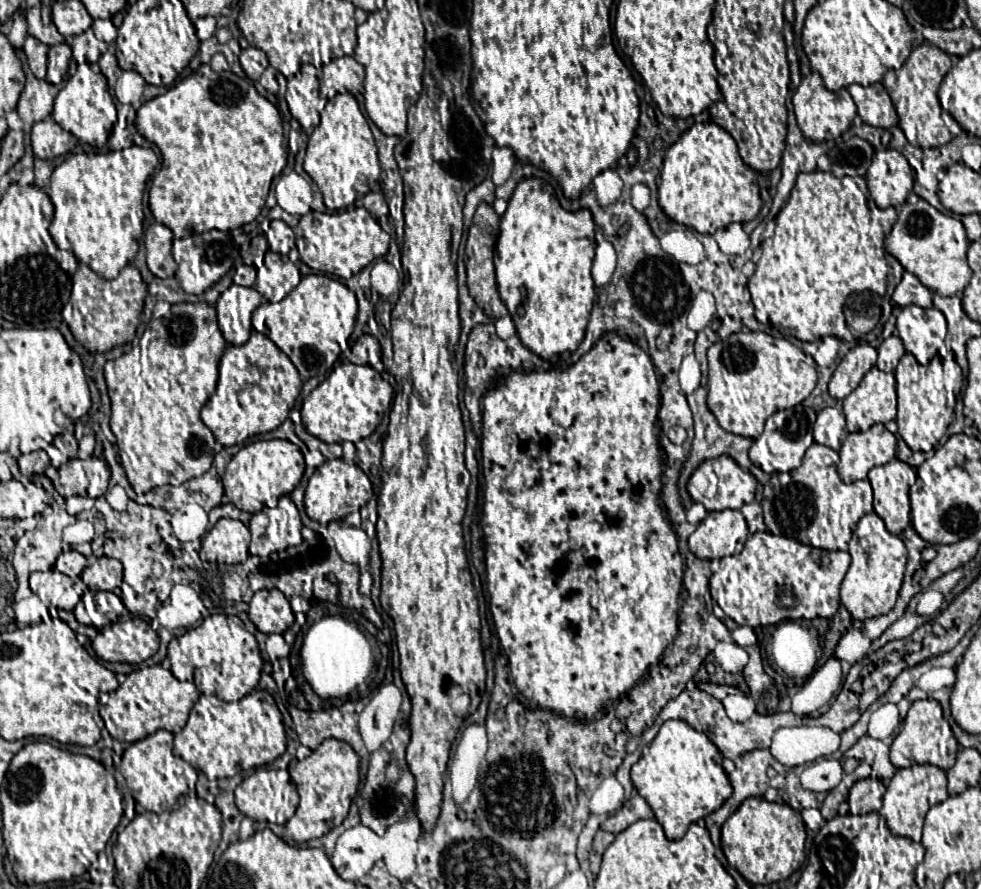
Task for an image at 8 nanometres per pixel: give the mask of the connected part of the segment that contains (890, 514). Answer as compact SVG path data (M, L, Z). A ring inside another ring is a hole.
M900 459L872 467L868 481L872 483L873 508L890 533L900 533L910 523L910 487L916 483L916 470Z

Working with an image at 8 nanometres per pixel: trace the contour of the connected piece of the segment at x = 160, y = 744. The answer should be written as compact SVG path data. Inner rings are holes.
M156 731L148 737L132 743L122 755L120 770L118 766L115 779L125 799L132 799L134 795L136 815L146 811L154 813L168 811L168 807L172 807L180 795L196 794L197 771L190 766L190 763L186 763L184 759L174 755L173 738L173 734L168 731Z

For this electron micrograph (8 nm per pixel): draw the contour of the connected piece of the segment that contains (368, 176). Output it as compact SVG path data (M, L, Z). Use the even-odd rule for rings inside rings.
M342 93L330 99L320 117L320 125L308 139L304 171L318 185L324 197L324 205L334 211L356 203L358 197L364 197L368 191L372 191L372 185L380 177L380 163L368 121L364 119L356 99L350 93Z

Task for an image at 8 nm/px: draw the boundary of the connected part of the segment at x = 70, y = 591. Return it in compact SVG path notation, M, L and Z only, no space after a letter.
M55 568L31 573L29 586L47 607L66 611L73 611L87 589L81 578L72 579Z

